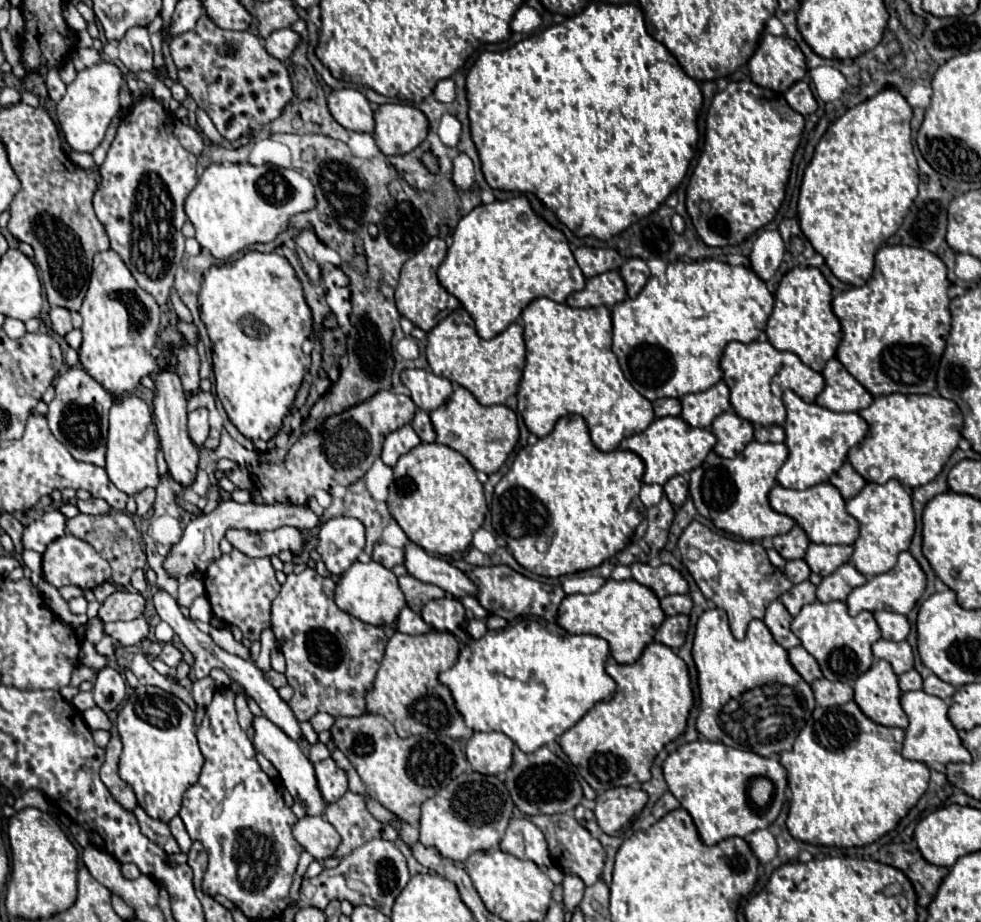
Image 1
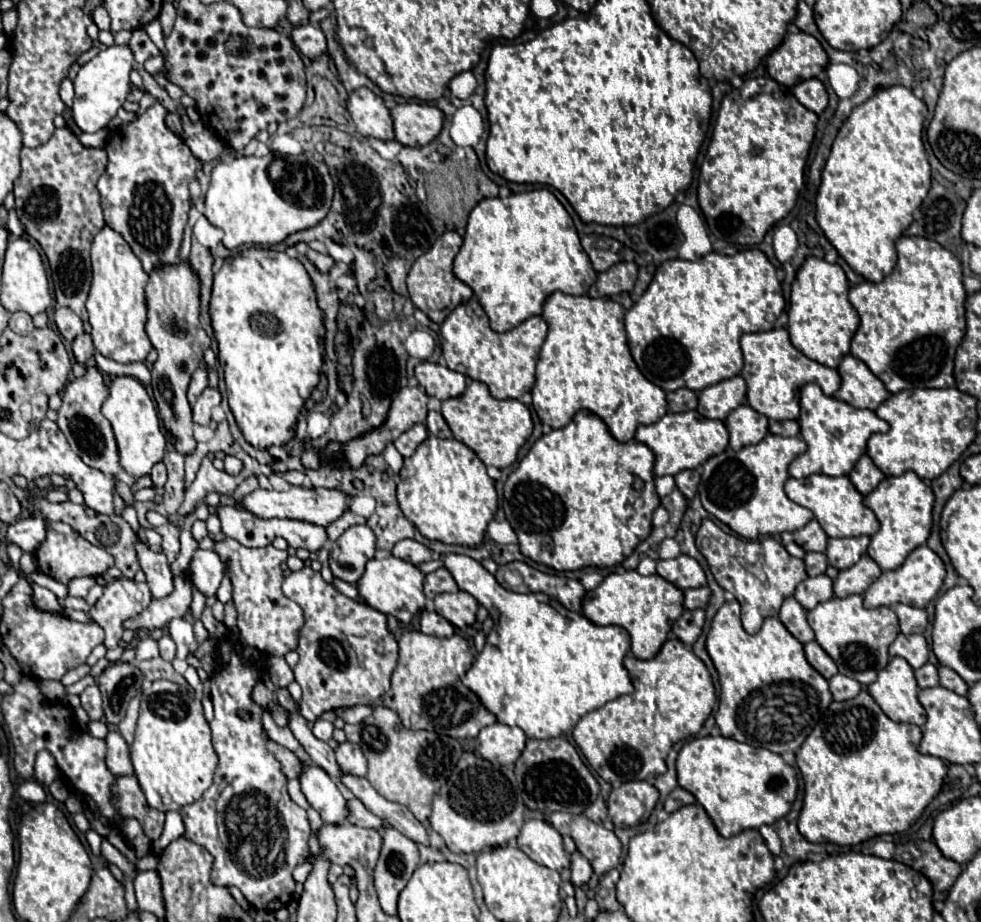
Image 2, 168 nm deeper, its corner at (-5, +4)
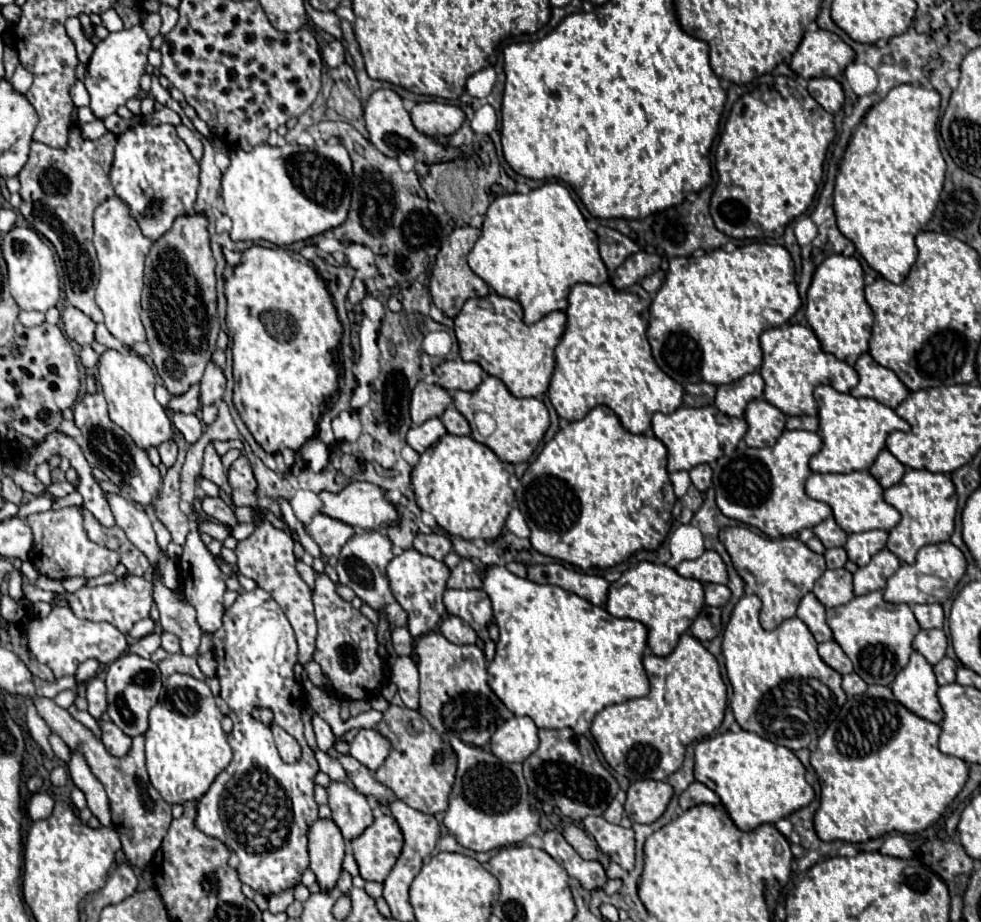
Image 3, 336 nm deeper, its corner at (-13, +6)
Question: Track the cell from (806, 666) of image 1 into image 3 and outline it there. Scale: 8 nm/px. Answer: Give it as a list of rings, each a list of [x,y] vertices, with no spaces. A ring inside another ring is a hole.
[[[825,641],[819,645],[819,655],[821,659],[833,667],[837,673],[845,675],[845,673],[853,673],[853,665],[851,665],[851,659],[843,653],[843,649],[839,647],[837,641]]]

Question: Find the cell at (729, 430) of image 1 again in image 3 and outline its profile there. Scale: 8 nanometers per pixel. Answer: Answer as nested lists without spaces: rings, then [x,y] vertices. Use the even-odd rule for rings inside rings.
[[[755,399],[751,405],[747,405],[745,421],[749,423],[745,443],[749,447],[767,447],[775,445],[781,437],[787,417],[765,399]]]

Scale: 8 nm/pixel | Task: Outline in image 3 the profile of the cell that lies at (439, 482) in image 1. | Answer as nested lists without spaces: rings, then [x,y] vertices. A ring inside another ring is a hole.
[[[443,435],[421,455],[419,465],[411,473],[411,481],[419,509],[431,513],[449,535],[469,541],[493,541],[499,537],[515,501],[505,463],[473,437]]]

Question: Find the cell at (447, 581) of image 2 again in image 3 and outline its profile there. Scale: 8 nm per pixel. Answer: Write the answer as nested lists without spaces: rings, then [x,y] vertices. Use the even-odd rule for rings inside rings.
[[[461,559],[461,563],[451,571],[447,585],[451,589],[481,589],[485,565],[477,565],[471,559]],[[479,571],[479,573],[477,573]]]

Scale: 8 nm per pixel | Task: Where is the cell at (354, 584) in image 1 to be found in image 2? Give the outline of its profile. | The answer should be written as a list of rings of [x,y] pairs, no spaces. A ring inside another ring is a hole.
[[[397,557],[387,559],[371,559],[365,565],[365,573],[357,581],[359,597],[373,609],[393,615],[401,623],[409,623],[421,609],[425,609],[425,595],[423,595],[423,573],[413,565]]]

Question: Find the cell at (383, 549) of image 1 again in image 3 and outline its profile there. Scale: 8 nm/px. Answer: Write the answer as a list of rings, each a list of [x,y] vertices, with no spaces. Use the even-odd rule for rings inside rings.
[[[429,533],[429,535],[417,535],[413,547],[423,553],[423,555],[431,555],[433,559],[443,559],[451,549],[451,539],[445,535],[437,535],[437,533]]]

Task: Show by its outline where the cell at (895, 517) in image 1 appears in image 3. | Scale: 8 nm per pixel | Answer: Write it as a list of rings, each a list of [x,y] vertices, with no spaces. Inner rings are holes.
[[[909,469],[897,485],[885,489],[885,501],[901,513],[901,523],[889,531],[887,541],[887,549],[893,551],[901,561],[913,565],[915,555],[923,545],[949,541],[955,529],[957,513],[957,491],[949,475],[927,473],[925,469]]]

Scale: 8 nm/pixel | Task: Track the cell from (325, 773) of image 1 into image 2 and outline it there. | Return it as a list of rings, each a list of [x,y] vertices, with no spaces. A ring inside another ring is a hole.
[[[345,741],[343,745],[339,745],[335,749],[335,757],[337,757],[337,765],[345,775],[355,775],[355,777],[365,777],[367,773],[367,761],[363,757],[363,753],[359,751],[359,747],[355,747],[353,743]]]

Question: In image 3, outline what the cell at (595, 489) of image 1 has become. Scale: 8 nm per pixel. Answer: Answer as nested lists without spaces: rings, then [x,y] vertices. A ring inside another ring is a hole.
[[[597,405],[593,407],[581,421],[571,421],[565,429],[561,429],[545,447],[543,451],[537,455],[537,459],[529,465],[529,469],[525,471],[525,475],[521,477],[521,487],[523,487],[523,503],[519,505],[521,513],[527,519],[527,525],[531,529],[531,545],[549,557],[567,561],[571,565],[577,565],[581,569],[589,569],[589,567],[613,567],[619,565],[621,561],[625,561],[627,557],[631,557],[633,553],[645,549],[645,551],[657,551],[661,547],[661,543],[665,541],[671,525],[673,525],[673,507],[677,503],[677,497],[673,493],[673,485],[669,481],[669,473],[667,473],[667,449],[665,445],[655,437],[655,435],[633,435],[629,433],[619,417],[615,415],[613,409],[609,409],[607,405]]]

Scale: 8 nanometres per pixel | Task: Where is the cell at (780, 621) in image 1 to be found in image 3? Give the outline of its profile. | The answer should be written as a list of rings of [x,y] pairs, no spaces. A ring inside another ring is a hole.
[[[807,593],[807,597],[803,597],[797,609],[797,617],[811,629],[817,643],[833,639],[833,633],[825,619],[825,605],[815,597],[815,593]]]

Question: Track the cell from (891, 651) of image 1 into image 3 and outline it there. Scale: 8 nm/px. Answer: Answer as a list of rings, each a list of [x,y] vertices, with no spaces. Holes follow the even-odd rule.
[[[941,629],[919,631],[919,635],[913,641],[913,649],[919,651],[931,665],[935,665],[945,657],[947,637],[945,637],[945,633]]]

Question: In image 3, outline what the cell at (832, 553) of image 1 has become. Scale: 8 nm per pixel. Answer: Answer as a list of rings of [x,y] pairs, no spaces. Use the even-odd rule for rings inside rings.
[[[883,529],[863,531],[863,533],[851,533],[847,537],[847,543],[845,543],[849,559],[853,563],[857,563],[859,567],[865,567],[871,561],[871,557],[885,547],[887,537],[889,537],[889,533],[883,531]]]

